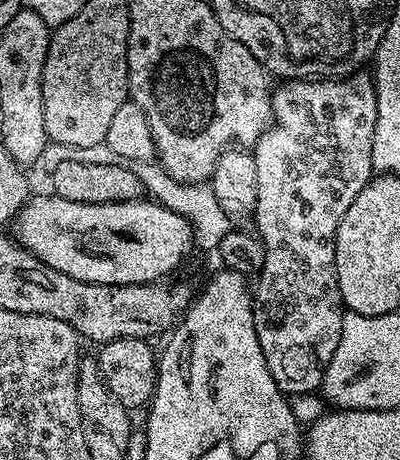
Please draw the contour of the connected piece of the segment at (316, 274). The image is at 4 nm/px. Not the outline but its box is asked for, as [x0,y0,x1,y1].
[252,72,378,396]

